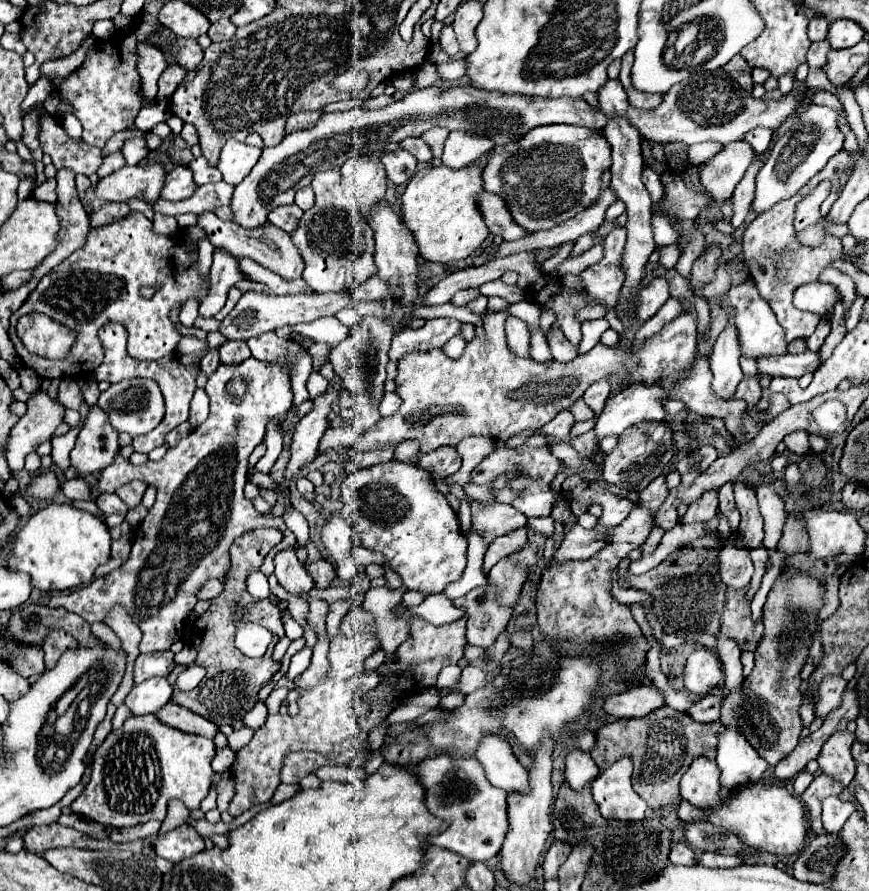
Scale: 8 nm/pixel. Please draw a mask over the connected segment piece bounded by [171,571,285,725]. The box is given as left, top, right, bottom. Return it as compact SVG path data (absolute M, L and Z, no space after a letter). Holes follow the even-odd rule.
M231 571L231 577L225 579L223 583L223 591L211 601L211 607L197 617L195 621L195 633L193 633L193 649L197 651L197 659L195 665L201 665L207 669L207 675L203 677L203 681L193 689L193 691L179 691L173 685L173 695L171 701L205 717L207 721L215 723L215 725L231 725L233 721L239 721L245 717L247 711L253 709L253 705L257 703L257 695L259 691L271 683L273 675L279 671L281 663L271 659L273 647L275 643L285 635L283 623L281 623L281 613L277 611L277 607L273 607L269 601L255 601L255 597L251 597L247 593L245 587L247 577L237 575L235 571ZM233 601L241 601L247 605L247 615L249 621L257 621L261 625L265 625L271 633L273 633L273 641L269 645L269 653L265 653L261 659L249 659L245 657L233 641L233 613L229 609L229 605Z

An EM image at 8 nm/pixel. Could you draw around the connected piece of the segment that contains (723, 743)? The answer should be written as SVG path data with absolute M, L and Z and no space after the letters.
M725 725L719 733L717 765L721 769L721 785L727 791L759 781L767 769L767 761L753 751L735 725Z

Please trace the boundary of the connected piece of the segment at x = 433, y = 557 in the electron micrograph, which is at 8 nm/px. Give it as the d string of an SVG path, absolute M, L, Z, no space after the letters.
M379 463L351 473L343 481L341 491L357 493L357 515L363 517L363 527L357 527L357 535L363 547L371 551L383 551L389 561L389 567L401 575L407 589L423 591L427 595L441 593L449 583L461 577L467 565L467 539L461 535L457 515L449 507L447 499L437 491L429 471L413 463Z

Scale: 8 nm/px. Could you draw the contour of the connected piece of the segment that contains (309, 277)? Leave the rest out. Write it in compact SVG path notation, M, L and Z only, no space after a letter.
M327 169L313 177L311 187L315 191L315 207L305 211L297 231L291 235L293 243L301 249L301 255L307 261L303 271L305 283L315 291L341 291L351 289L353 283L363 283L377 273L373 263L373 229L365 223L361 213L349 211L347 205L331 205L331 191L325 189L325 183L341 185L341 169Z

